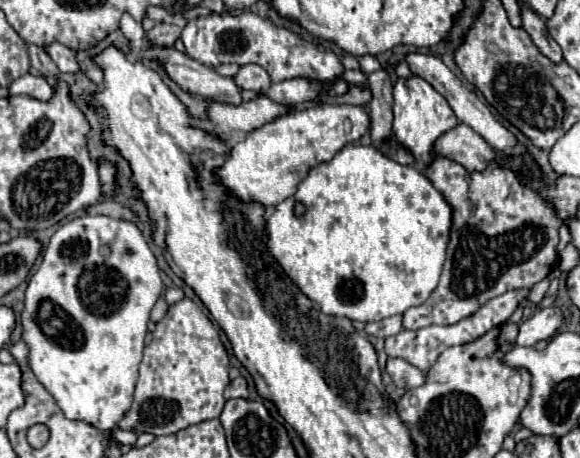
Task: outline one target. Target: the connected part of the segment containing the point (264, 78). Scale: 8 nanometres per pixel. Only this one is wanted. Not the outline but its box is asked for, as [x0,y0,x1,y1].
[234,65,270,91]

